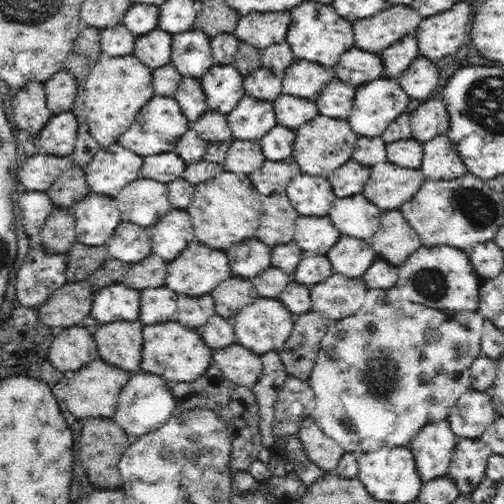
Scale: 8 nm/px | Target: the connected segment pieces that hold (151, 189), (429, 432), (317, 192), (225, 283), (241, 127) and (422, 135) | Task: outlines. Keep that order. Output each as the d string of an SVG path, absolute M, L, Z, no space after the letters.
M140 176L129 182L115 200L119 205L122 220L151 228L171 209L167 194L166 184Z
M447 418L424 425L418 431L408 447L414 455L416 470L423 483L448 474L452 453L458 441Z
M304 173L292 177L285 192L296 212L305 217L328 215L337 198L328 178Z
M234 274L220 282L211 292L215 302L215 312L232 321L242 308L259 297L251 279L236 278Z
M245 96L227 114L232 139L262 139L277 126L276 113L272 101Z
M442 98L422 103L410 114L411 132L422 144L449 130L448 109Z

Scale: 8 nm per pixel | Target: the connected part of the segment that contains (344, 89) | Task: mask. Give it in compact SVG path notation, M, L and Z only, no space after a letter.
M332 78L325 89L314 99L320 115L346 119L350 114L356 88L338 78Z

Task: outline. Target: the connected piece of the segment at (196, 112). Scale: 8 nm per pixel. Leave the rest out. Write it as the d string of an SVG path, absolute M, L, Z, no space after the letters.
M189 75L183 76L174 98L179 103L184 115L186 115L190 126L194 126L201 114L204 114L207 109L206 96L201 86L201 80Z

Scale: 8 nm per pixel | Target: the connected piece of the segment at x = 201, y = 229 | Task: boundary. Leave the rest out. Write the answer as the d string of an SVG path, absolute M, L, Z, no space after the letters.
M223 170L218 176L195 185L193 200L185 210L189 212L197 241L214 246L214 249L226 250L234 242L256 236L261 205L261 194L254 188L249 175Z

